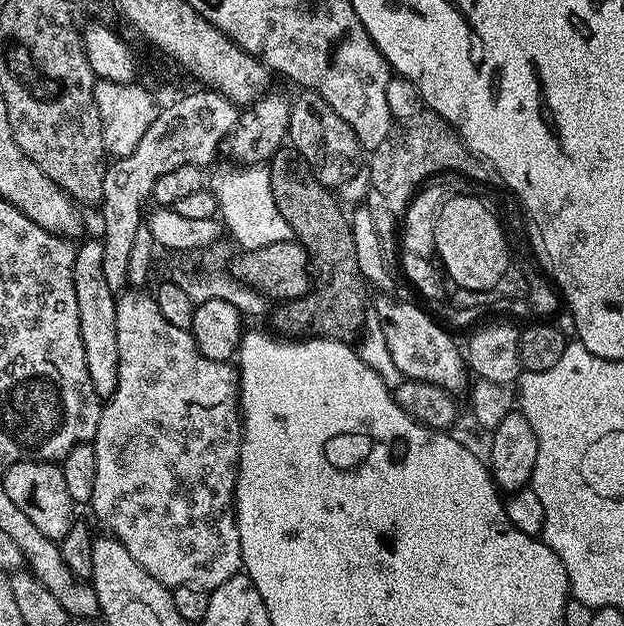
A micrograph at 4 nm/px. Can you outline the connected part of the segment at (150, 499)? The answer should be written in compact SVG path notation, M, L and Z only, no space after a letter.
M125 291L117 297L117 314L115 315L115 335L119 339L119 379L115 391L104 402L97 435L92 442L95 451L95 491L91 510L106 525L108 532L116 541L123 543L131 551L131 559L143 567L143 571L153 574L153 578L166 587L194 585L200 589L213 590L219 583L227 583L237 573L242 572L241 544L237 526L237 463L241 459L241 439L243 422L239 404L239 373L230 362L207 359L199 350L190 330L175 327L163 319L159 311L156 296L149 297L145 291Z

